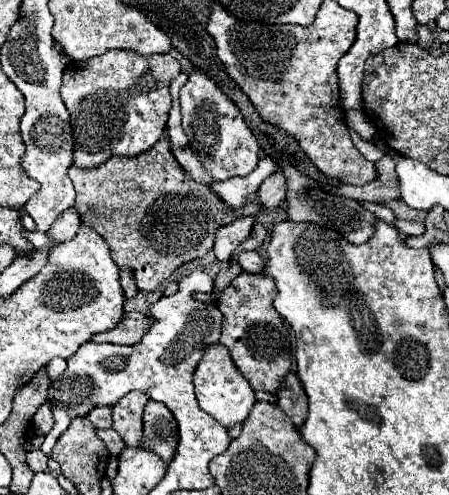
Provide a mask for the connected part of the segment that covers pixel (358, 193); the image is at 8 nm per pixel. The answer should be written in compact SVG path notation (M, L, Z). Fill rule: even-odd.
M386 153L379 161L375 162L377 168L377 180L365 184L365 186L351 186L351 184L341 184L339 188L329 186L329 192L335 192L339 196L353 198L357 202L389 202L397 200L399 194L399 178L395 174L395 160L393 154Z

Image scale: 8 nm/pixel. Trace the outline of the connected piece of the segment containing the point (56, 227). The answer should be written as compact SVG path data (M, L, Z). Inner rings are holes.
M75 208L65 210L51 226L51 230L47 232L47 236L55 238L57 242L67 242L71 238L75 238L77 230L79 230L81 222L79 222L79 214L75 214Z

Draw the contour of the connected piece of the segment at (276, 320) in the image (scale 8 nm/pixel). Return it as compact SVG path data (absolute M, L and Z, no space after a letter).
M241 272L223 292L217 294L217 308L223 314L221 340L237 370L247 378L253 390L275 392L283 374L291 368L291 340L287 326L281 316L273 308L275 298L275 282L271 278L263 278L263 274L247 274Z

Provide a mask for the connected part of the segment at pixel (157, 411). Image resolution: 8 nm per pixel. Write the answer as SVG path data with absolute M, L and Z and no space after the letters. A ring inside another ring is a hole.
M149 400L143 412L143 448L159 454L165 462L171 462L177 442L179 432L173 414L165 404Z

